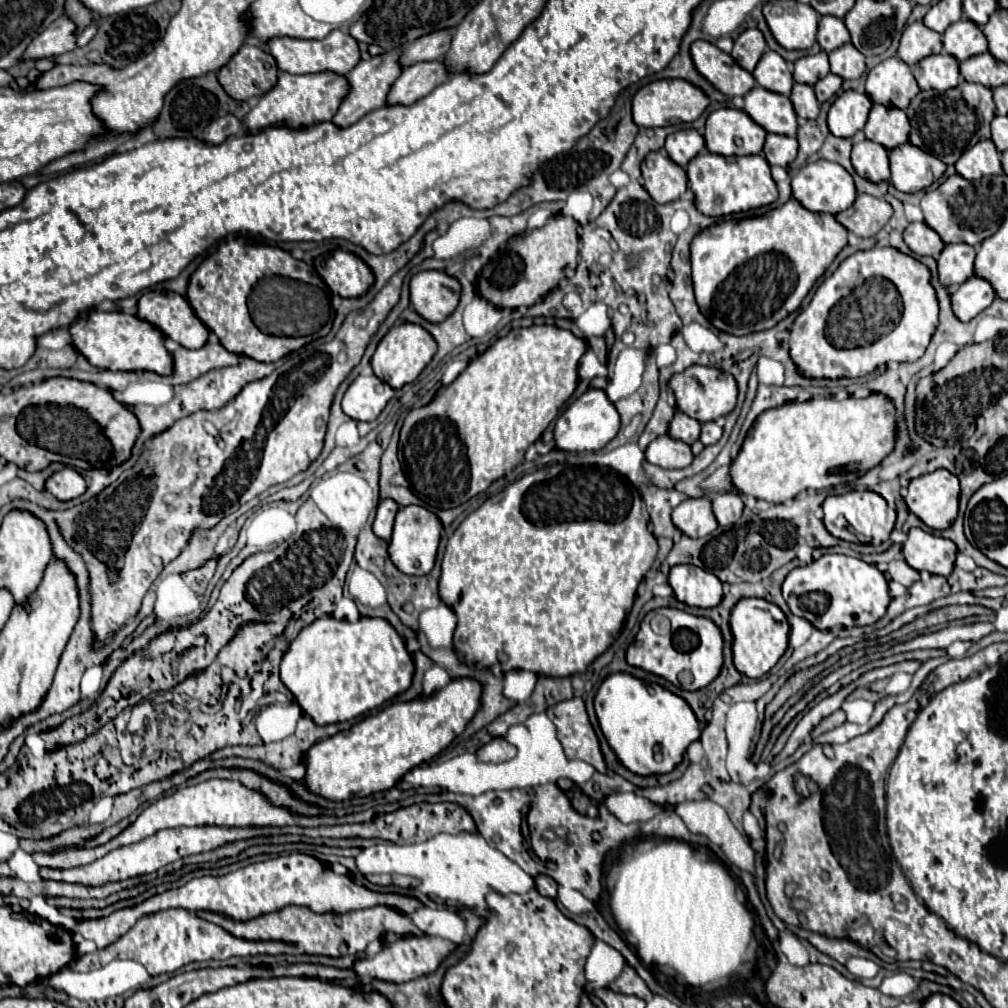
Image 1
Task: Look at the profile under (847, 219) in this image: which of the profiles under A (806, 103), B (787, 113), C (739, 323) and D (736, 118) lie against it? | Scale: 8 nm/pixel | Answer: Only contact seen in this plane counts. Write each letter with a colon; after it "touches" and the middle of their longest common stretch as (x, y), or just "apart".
A: apart
B: apart
C: touches (841, 225)
D: apart

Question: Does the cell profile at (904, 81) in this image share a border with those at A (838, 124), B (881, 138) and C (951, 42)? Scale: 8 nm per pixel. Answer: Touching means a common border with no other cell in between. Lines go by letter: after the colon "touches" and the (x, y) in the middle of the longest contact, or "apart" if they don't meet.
A: touches (869, 97)
B: touches (888, 107)
C: apart

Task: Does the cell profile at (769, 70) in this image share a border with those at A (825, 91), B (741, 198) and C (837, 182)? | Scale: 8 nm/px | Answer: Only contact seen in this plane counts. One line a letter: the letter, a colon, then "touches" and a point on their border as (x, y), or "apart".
A: apart
B: apart
C: apart

